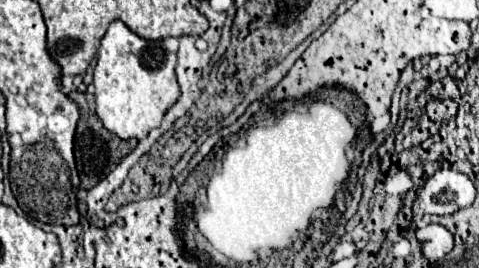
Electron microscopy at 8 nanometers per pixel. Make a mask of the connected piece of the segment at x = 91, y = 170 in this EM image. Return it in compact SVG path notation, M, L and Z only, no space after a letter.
M72 91L70 97L76 101L76 105L80 107L80 123L78 123L78 131L74 137L74 155L76 155L76 167L78 167L78 175L82 181L84 189L92 189L100 179L104 179L120 161L122 157L130 151L126 147L126 143L122 143L120 137L116 137L114 133L110 133L102 121L98 119L98 115L94 113L94 107L88 103L88 97L84 93Z

